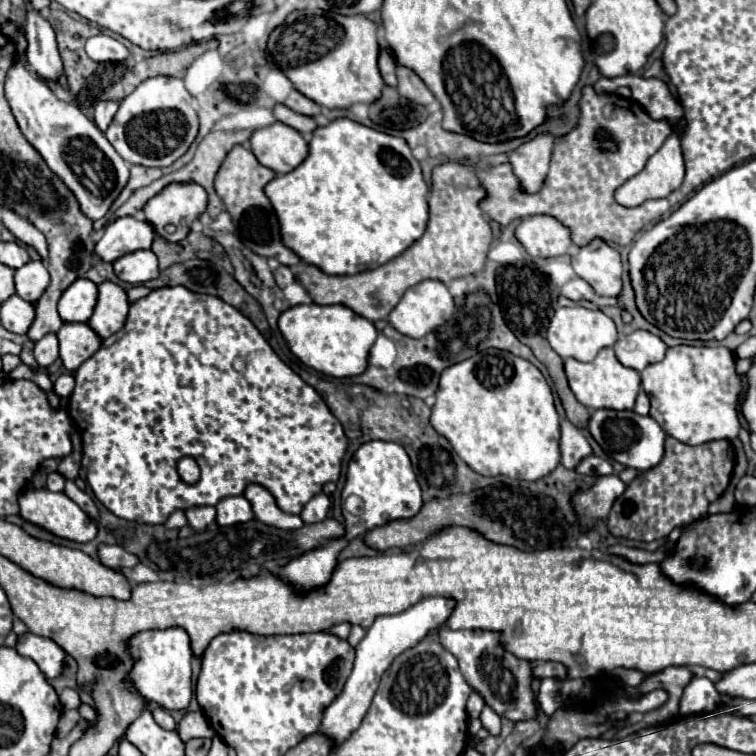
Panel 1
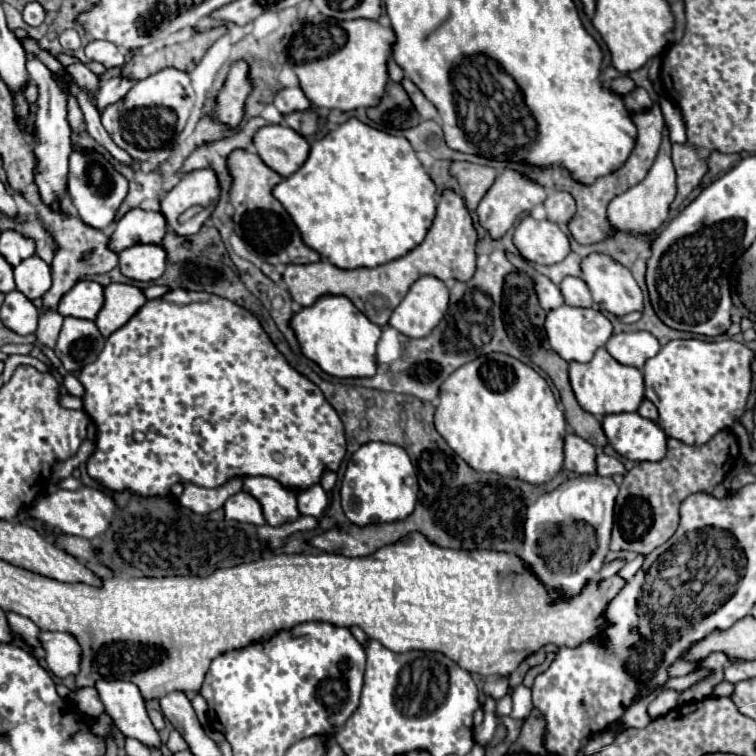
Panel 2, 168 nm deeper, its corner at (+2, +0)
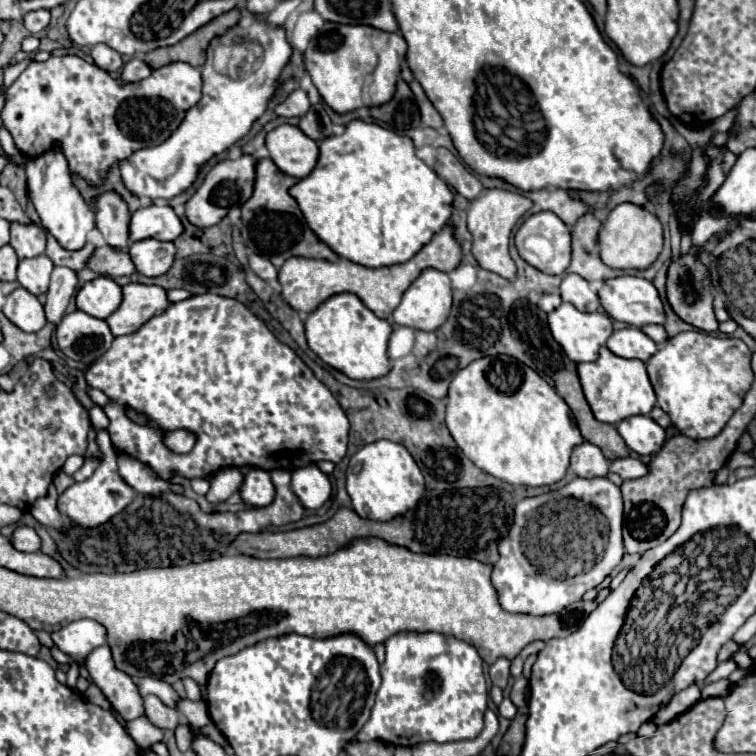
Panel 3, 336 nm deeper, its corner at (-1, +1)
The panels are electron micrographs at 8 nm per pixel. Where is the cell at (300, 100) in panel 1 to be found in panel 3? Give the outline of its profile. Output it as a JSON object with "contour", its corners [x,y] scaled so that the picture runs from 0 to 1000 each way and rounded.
{"contour":[[[389,119],[376,135],[370,135],[365,143],[362,143],[362,148],[368,151],[368,153],[378,153],[378,156],[384,156],[384,153],[402,153],[405,148],[410,146],[410,132],[407,132],[407,124],[402,122],[402,119]]]}

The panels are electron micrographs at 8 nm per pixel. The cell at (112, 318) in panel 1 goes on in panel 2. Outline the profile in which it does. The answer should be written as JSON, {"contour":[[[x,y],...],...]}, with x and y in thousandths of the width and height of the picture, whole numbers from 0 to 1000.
{"contour":[[[147,374],[139,380],[139,401],[126,427],[134,435],[136,446],[144,446],[149,438],[163,433],[189,403],[194,401],[189,385],[179,377]]]}

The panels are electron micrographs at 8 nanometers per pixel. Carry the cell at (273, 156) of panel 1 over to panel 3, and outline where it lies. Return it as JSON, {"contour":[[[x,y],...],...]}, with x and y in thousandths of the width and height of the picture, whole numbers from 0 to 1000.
{"contour":[[[370,164],[352,177],[352,196],[360,214],[389,235],[402,235],[413,228],[421,212],[421,190],[402,180],[394,167]]]}

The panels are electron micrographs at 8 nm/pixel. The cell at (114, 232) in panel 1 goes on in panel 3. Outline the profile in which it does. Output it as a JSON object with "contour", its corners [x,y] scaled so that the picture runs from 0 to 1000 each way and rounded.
{"contour":[[[201,270],[196,275],[185,275],[175,283],[172,288],[172,317],[193,317],[193,315],[206,315],[206,317],[233,317],[241,310],[241,296],[238,288],[230,283],[230,278],[217,270]]]}

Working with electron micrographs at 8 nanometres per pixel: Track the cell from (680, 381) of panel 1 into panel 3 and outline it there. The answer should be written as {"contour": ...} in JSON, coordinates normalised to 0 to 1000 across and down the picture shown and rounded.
{"contour":[[[899,439],[881,452],[857,479],[857,497],[865,511],[870,537],[886,550],[905,577],[915,582],[944,579],[981,537],[997,503],[992,484],[995,466],[976,447],[947,447],[931,439]]]}

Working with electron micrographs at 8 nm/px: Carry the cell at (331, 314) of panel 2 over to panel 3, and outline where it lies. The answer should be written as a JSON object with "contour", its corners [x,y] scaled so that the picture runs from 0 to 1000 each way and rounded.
{"contour":[[[442,389],[437,392],[431,399],[426,399],[415,413],[407,415],[405,426],[405,450],[407,450],[407,458],[413,460],[413,466],[421,468],[421,474],[450,489],[452,495],[458,495],[460,500],[468,500],[468,503],[495,503],[495,500],[503,500],[508,495],[513,495],[516,489],[516,476],[513,476],[513,468],[511,468],[511,455],[513,455],[513,447],[516,447],[516,439],[519,439],[519,431],[513,423],[505,423],[500,418],[495,418],[479,399],[471,389]]]}

